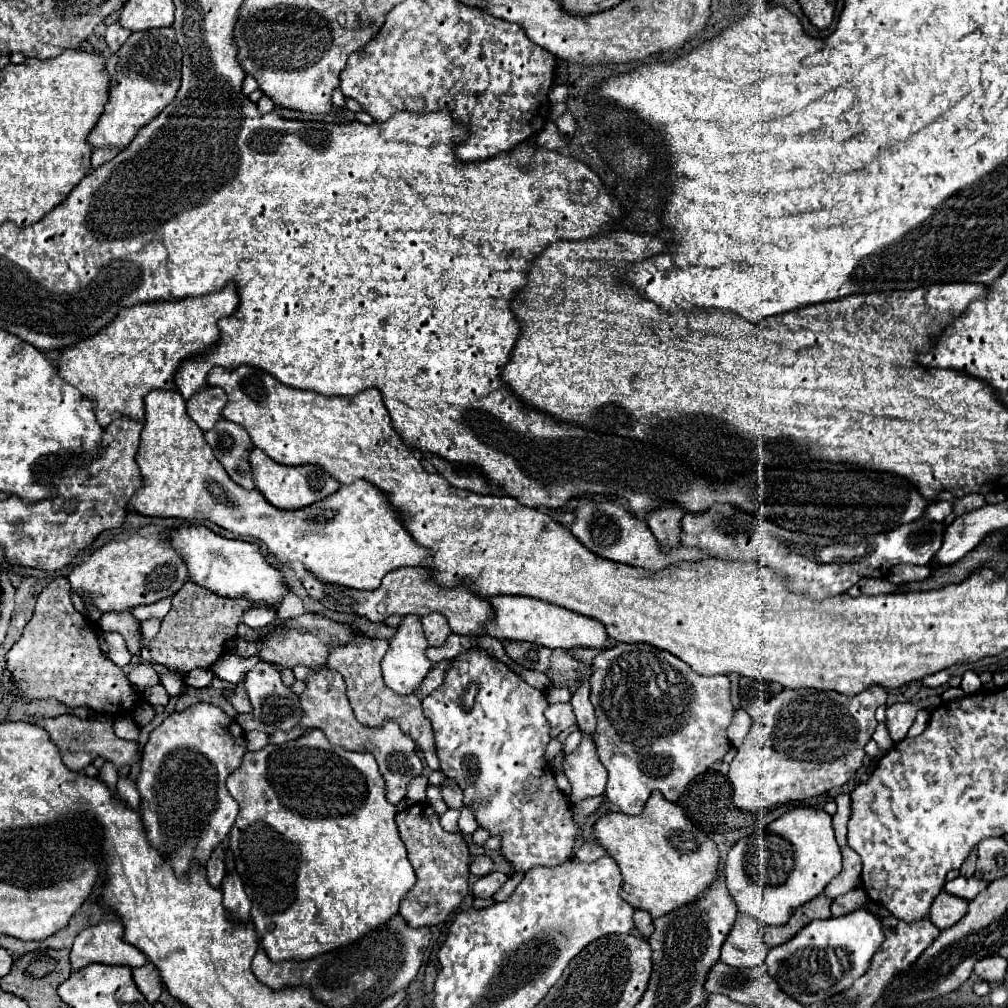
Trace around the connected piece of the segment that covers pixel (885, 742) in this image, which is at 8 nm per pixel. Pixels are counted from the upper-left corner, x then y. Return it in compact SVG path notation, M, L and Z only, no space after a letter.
M880 722L878 726L876 726L876 732L874 732L874 736L872 736L878 744L880 744L880 748L884 748L884 750L888 750L894 742L890 740L890 736L888 736L888 730L886 730L886 726Z

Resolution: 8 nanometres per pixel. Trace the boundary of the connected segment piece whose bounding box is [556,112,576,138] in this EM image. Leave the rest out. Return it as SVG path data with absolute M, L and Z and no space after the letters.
M564 112L558 120L556 120L556 126L562 126L562 136L568 138L568 132L574 132L574 118L570 112Z

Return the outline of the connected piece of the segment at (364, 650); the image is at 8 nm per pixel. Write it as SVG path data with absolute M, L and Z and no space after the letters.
M356 636L344 646L334 646L328 654L328 668L336 670L342 674L346 686L348 686L348 700L352 704L352 710L360 724L364 726L374 726L378 728L386 720L396 722L406 736L410 736L424 752L428 766L432 770L440 770L440 762L436 756L436 746L434 746L434 736L432 736L432 726L430 720L422 712L420 698L410 692L410 694L396 694L390 688L386 688L382 674L380 674L380 660L384 658L384 652L388 648L388 640L380 638L370 638L370 636Z

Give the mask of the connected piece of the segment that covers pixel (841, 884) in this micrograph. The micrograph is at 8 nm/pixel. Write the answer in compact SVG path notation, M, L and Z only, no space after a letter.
M842 848L842 872L838 878L834 878L826 890L824 896L828 898L836 898L840 894L850 892L852 888L856 888L856 884L860 882L860 870L862 870L862 862L860 856L854 854L850 848Z

